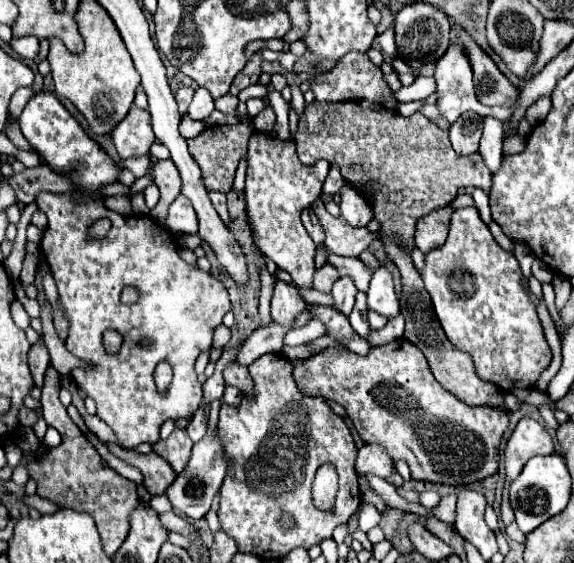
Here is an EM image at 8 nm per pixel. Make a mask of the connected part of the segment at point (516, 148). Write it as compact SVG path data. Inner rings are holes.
M513 133L511 137L507 137L505 139L505 145L503 145L505 149L503 149L503 153L505 155L511 155L511 153L521 153L523 151L523 147L525 147L525 139L523 137L519 137L517 133Z

